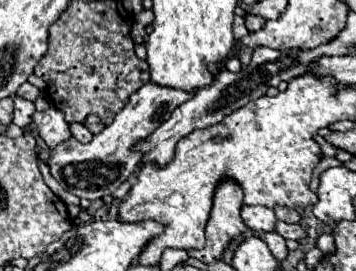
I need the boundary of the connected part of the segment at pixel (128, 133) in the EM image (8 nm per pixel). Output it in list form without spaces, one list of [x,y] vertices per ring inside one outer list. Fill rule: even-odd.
[[[148,82],[136,94],[130,96],[124,110],[120,110],[116,114],[114,122],[110,126],[106,126],[98,136],[94,136],[92,142],[82,144],[76,138],[70,138],[70,140],[58,144],[52,150],[52,158],[50,158],[52,176],[64,190],[72,192],[78,198],[98,200],[98,198],[110,196],[120,184],[130,180],[132,174],[138,170],[142,152],[136,152],[134,146],[142,140],[146,140],[146,136],[150,136],[150,132],[154,132],[162,120],[168,120],[170,114],[180,104],[184,104],[188,98],[192,98],[194,94],[196,92],[186,94],[176,88],[166,88],[166,86]]]

